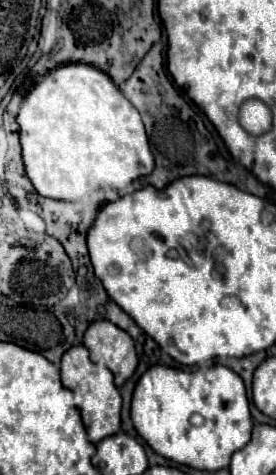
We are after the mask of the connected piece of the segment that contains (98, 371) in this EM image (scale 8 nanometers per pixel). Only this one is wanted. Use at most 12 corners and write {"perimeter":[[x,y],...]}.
{"perimeter":[[83,345],[63,355],[63,387],[89,441],[121,429],[121,395],[107,367]]}

